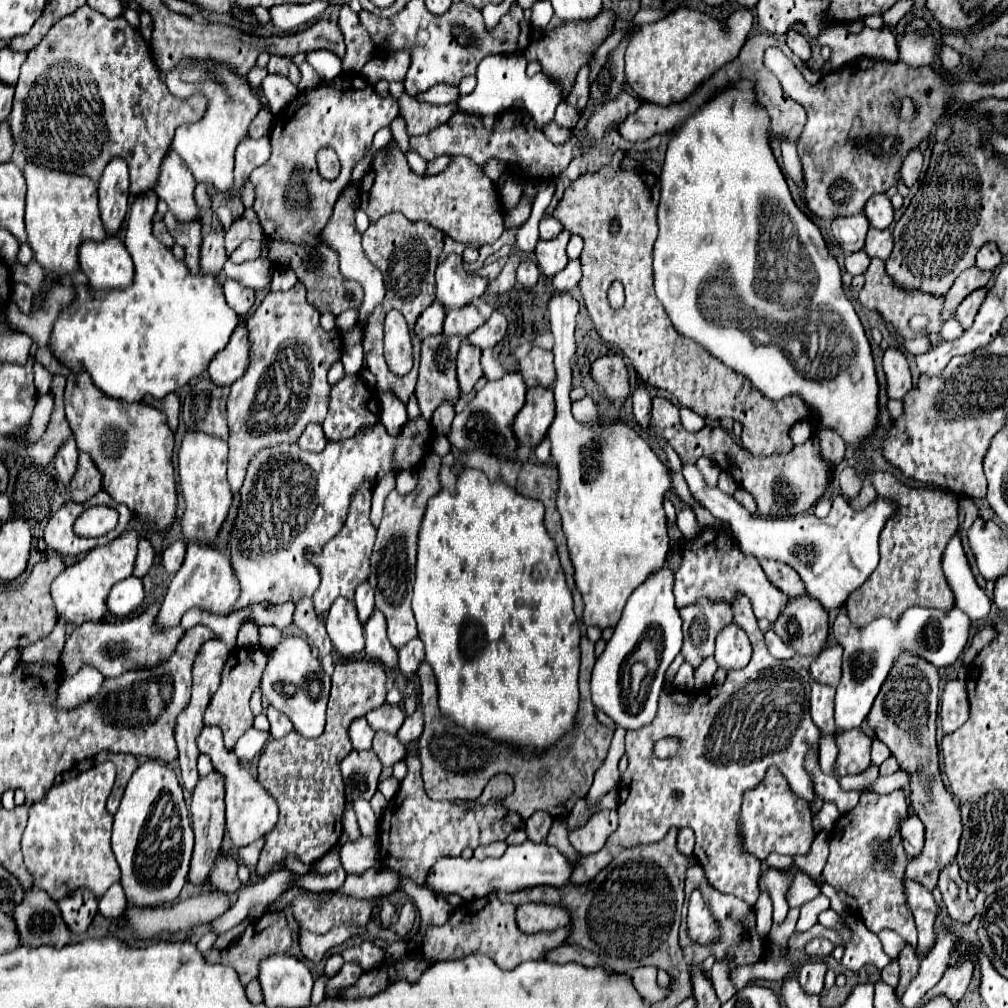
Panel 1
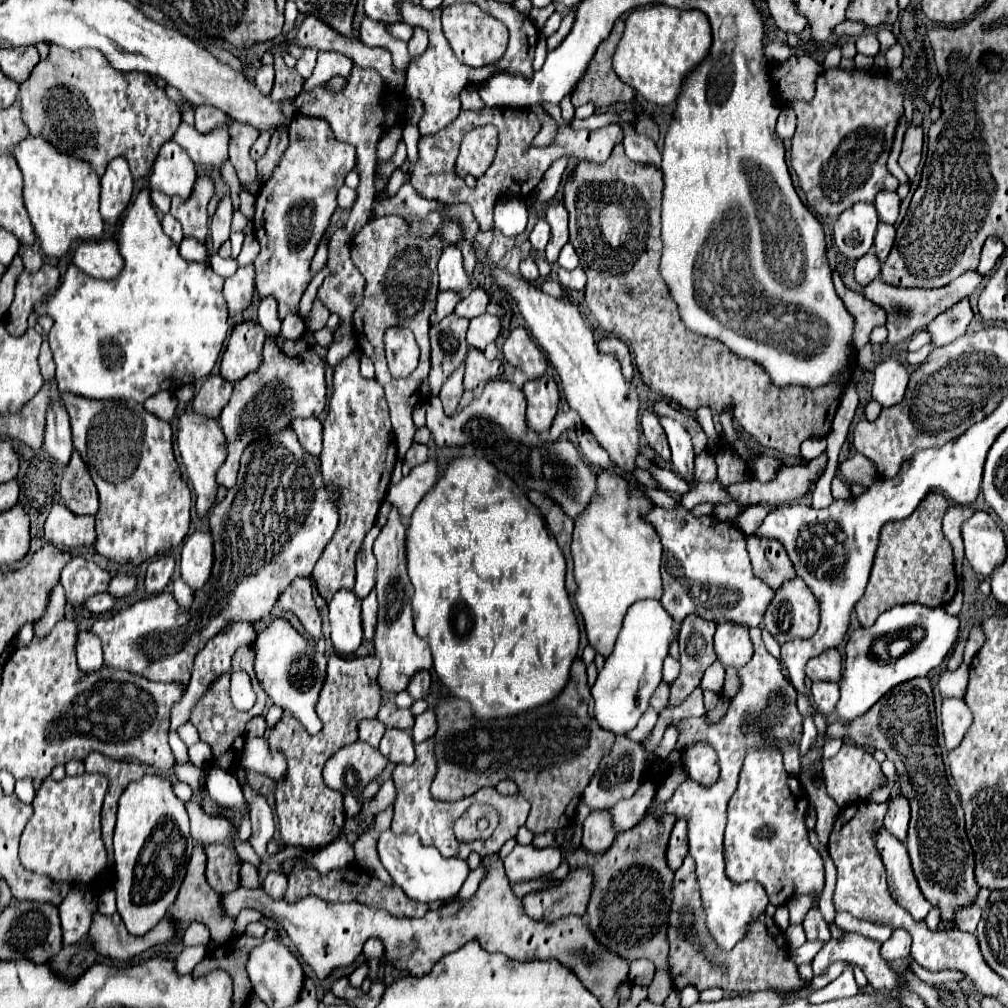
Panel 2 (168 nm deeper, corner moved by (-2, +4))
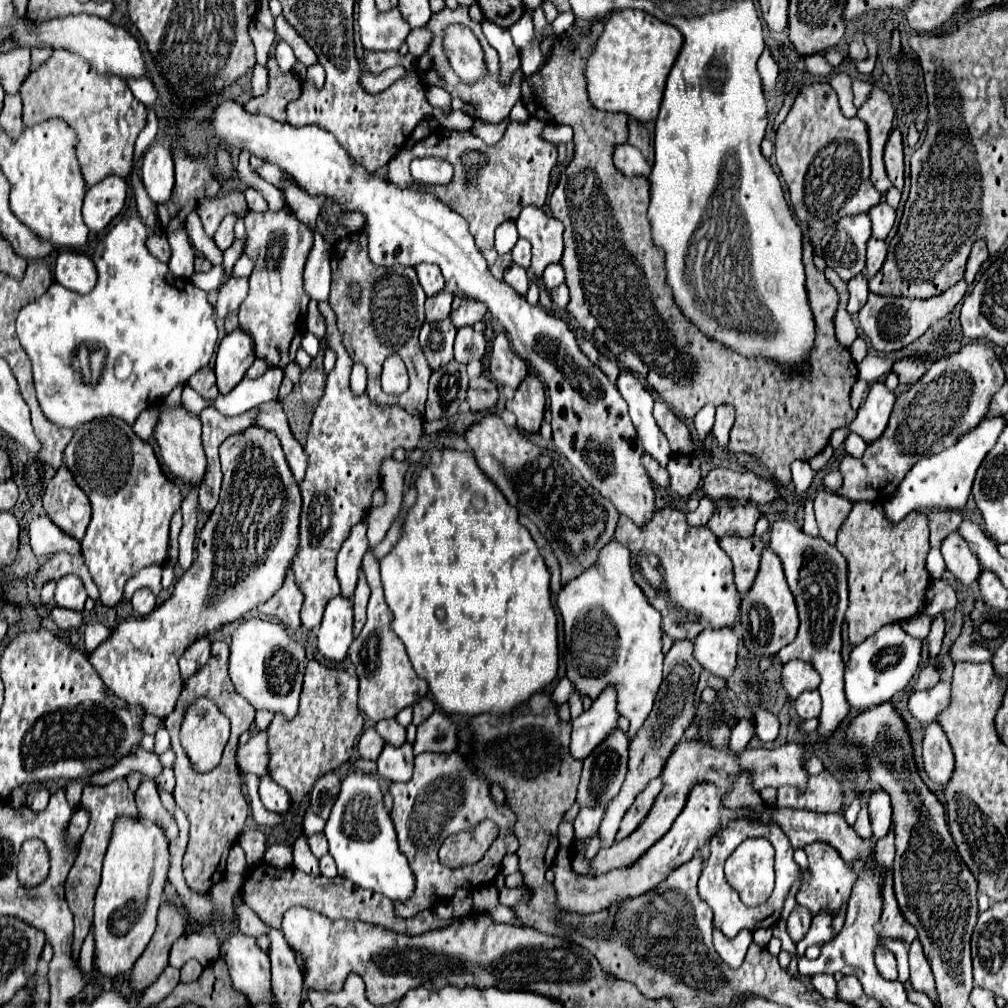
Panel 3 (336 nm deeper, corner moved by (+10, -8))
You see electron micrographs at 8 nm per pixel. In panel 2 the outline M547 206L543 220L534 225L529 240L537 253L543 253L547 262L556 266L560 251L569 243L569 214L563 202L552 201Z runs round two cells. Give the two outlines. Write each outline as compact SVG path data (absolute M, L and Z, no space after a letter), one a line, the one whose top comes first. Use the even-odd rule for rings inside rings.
M552 201L547 204L543 220L550 227L550 239L543 253L547 262L556 266L559 253L569 243L569 214L563 202Z
M546 220L538 221L529 236L531 246L537 253L544 253L550 239L550 227Z

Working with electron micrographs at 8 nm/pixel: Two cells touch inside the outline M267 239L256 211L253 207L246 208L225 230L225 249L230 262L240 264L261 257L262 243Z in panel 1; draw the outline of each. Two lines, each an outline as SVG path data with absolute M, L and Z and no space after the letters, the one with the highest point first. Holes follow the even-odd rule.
M253 207L246 208L240 217L233 219L224 235L227 255L232 254L232 251L243 241L255 240L263 243L267 239L266 232L260 224L258 214Z
M246 240L238 245L229 255L230 262L243 263L261 257L262 243L255 240Z

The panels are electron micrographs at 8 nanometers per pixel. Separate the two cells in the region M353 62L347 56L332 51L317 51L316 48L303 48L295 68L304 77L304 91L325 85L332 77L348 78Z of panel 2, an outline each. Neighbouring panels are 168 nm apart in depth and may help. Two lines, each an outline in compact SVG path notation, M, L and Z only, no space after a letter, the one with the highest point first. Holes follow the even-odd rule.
M303 48L302 55L297 59L295 68L300 72L304 79L312 76L312 72L317 66L317 55L319 51L316 48Z
M320 51L317 55L317 66L312 76L305 80L303 90L310 91L314 87L325 85L336 75L348 78L352 66L353 62L345 55L332 51Z

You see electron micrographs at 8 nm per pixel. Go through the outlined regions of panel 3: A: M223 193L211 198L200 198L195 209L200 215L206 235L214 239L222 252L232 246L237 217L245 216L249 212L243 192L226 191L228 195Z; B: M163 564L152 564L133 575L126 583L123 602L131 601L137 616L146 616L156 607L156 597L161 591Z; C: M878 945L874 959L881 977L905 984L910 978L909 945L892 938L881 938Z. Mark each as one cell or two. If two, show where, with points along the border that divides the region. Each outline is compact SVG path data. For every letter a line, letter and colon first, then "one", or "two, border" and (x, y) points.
A: two, border (238, 216), (235, 213), (229, 213), (219, 223), (213, 237)
B: two, border (155, 593), (143, 586), (131, 595), (130, 600)
C: two, border (879, 946), (887, 948), (894, 955), (897, 979)

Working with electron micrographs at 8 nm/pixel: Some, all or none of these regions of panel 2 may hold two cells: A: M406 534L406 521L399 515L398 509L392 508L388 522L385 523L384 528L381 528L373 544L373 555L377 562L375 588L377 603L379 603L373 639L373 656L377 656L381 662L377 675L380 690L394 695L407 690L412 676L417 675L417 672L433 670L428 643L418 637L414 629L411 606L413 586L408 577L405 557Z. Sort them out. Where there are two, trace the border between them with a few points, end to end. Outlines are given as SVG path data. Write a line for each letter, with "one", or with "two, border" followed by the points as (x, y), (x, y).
A: one

